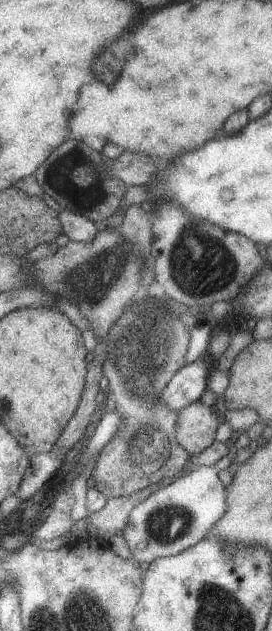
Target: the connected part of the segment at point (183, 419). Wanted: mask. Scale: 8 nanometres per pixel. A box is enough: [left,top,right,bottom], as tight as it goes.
[177,400,220,458]

